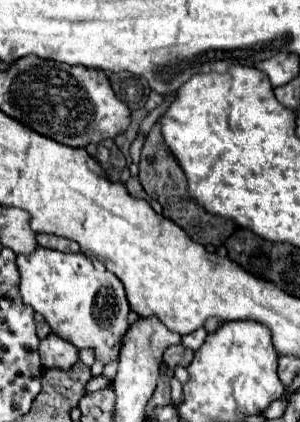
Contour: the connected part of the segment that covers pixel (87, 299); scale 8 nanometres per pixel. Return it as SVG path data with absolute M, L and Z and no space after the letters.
M38 246L32 254L18 254L20 296L50 324L52 332L72 342L76 348L94 348L96 358L106 364L118 358L114 348L128 330L126 294L122 282L106 272L98 260L90 260L80 252L58 252Z

